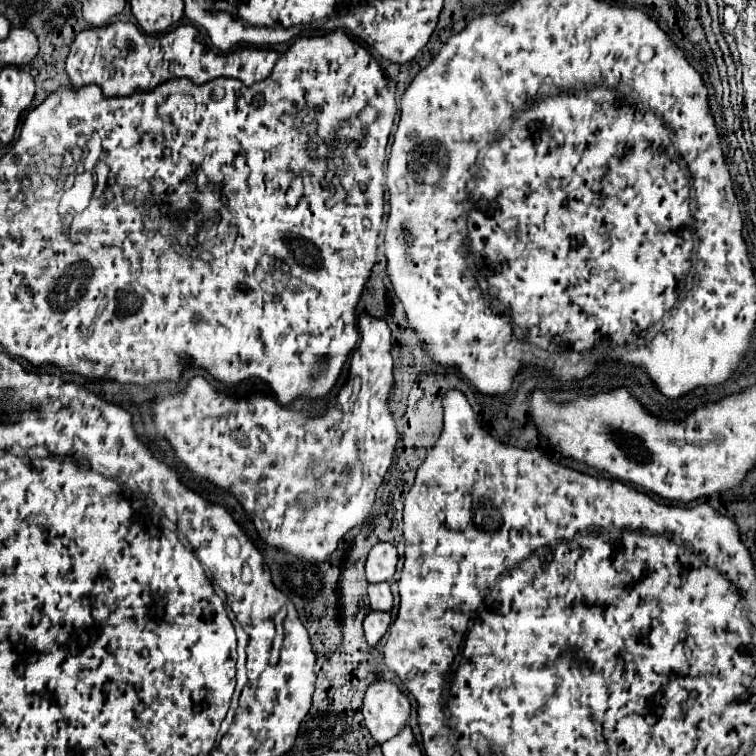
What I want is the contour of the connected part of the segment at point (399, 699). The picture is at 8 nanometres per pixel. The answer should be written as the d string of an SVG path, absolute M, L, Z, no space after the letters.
M375 681L363 699L363 717L377 743L393 739L409 721L409 699L395 683Z

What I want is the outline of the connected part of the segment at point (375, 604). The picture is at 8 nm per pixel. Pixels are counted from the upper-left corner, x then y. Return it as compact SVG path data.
M389 583L369 585L369 607L373 611L391 611L393 595L389 589Z

